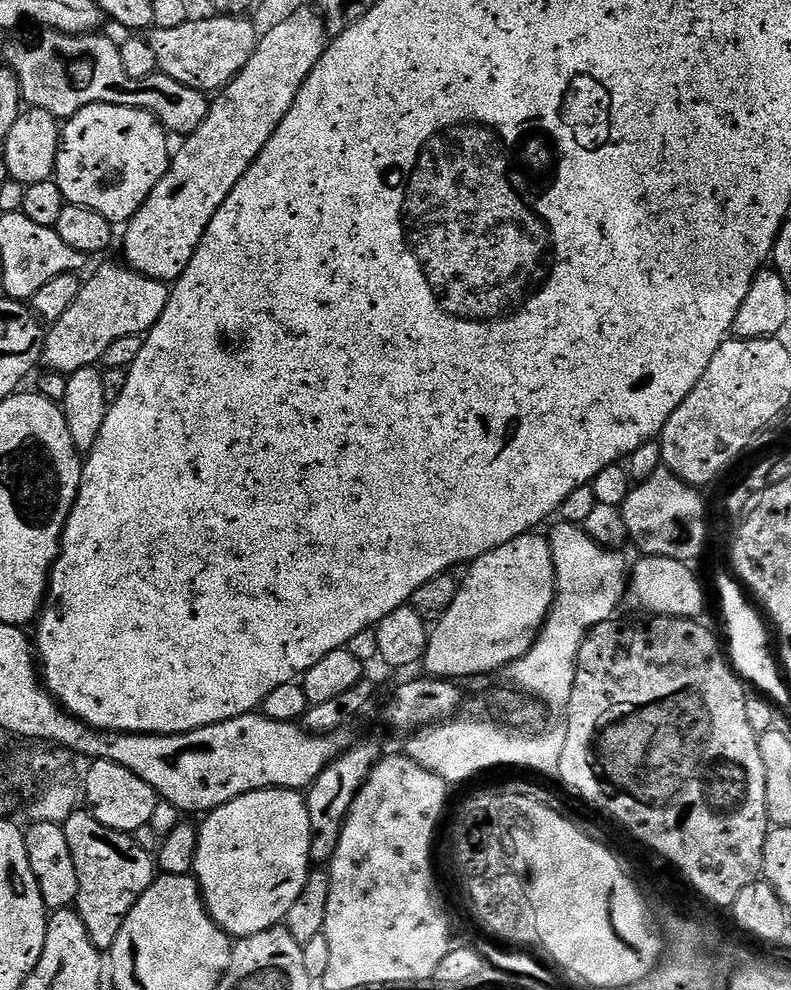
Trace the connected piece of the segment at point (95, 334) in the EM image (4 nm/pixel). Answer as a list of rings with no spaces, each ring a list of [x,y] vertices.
[[[123,263],[102,265],[89,280],[85,279],[81,283],[78,298],[74,298],[74,306],[70,306],[70,310],[66,310],[66,314],[62,314],[62,318],[58,318],[58,322],[54,322],[47,329],[44,337],[43,367],[53,372],[71,374],[99,365],[106,349],[113,342],[118,342],[118,338],[144,336],[156,325],[158,318],[162,318],[162,310],[166,310],[169,291],[169,285],[165,281],[143,276]]]

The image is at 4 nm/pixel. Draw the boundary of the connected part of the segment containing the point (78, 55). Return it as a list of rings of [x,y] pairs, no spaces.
[[[36,30],[33,36],[20,36],[12,40],[5,50],[4,56],[7,67],[16,73],[20,83],[20,94],[23,103],[28,108],[41,108],[46,110],[57,120],[67,121],[69,116],[78,114],[91,104],[113,104],[114,106],[130,106],[138,110],[146,110],[156,120],[164,125],[169,133],[177,132],[180,138],[187,138],[202,126],[208,113],[210,103],[205,93],[194,90],[190,86],[182,86],[182,82],[174,82],[174,78],[159,74],[150,78],[130,78],[126,70],[122,70],[122,54],[120,44],[112,41],[108,36],[101,34],[85,34],[82,36],[69,36],[67,32],[55,30]]]

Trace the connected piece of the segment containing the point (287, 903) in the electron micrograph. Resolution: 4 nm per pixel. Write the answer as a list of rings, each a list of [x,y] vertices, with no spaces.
[[[267,788],[242,794],[242,798],[234,798],[234,802],[213,808],[201,820],[204,821],[198,824],[198,850],[192,872],[212,921],[232,938],[253,936],[277,927],[286,918],[290,906],[298,902],[313,867],[307,799],[291,788]]]

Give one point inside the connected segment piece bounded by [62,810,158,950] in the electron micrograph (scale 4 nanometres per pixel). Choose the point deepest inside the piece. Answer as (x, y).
(113, 872)

